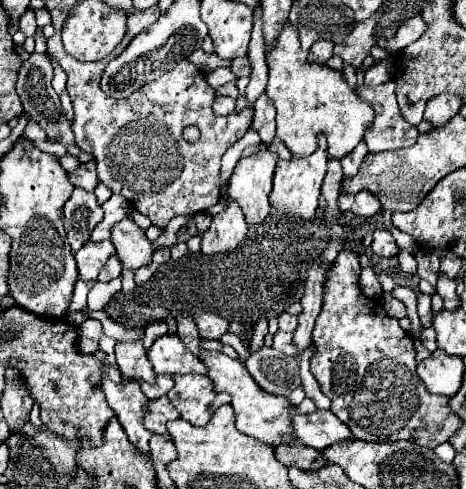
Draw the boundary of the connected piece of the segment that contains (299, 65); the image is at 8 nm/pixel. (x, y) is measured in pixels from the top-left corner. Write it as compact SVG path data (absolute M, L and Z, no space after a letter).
M285 24L277 46L267 56L269 84L265 94L277 108L277 138L285 142L293 156L309 156L317 150L317 136L325 134L327 158L341 160L363 140L375 112L347 86L341 72L321 64L309 64L307 54L309 52L299 46L297 30L291 24Z

